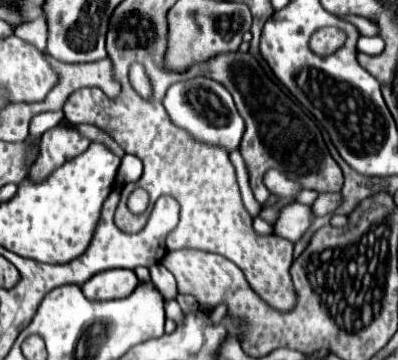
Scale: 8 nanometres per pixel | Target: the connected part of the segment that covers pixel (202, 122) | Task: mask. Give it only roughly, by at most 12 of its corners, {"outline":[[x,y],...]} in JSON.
{"outline":[[207,77],[169,87],[163,105],[195,139],[239,147],[245,121]]}

